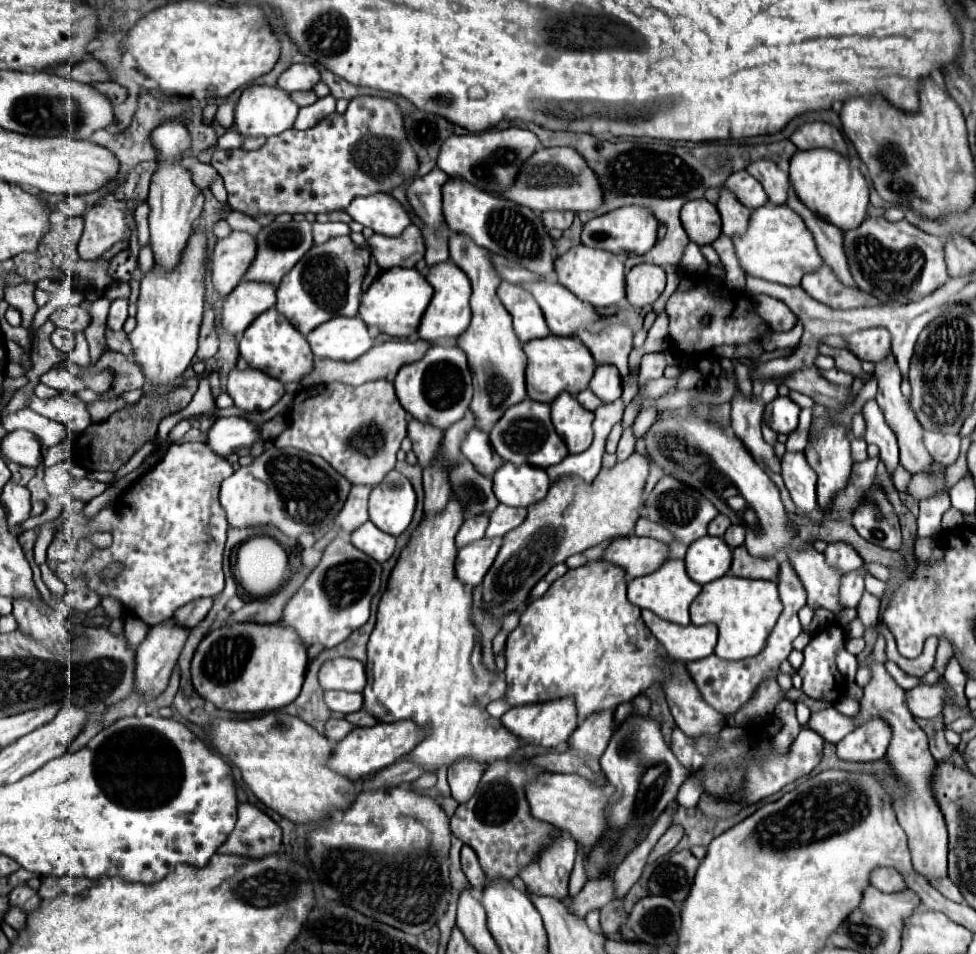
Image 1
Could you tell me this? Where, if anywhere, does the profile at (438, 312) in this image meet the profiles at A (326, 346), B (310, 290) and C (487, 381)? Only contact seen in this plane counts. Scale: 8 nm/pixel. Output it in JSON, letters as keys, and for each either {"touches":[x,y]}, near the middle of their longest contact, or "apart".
{"A":"apart","B":"apart","C":{"touches":[469,298]}}

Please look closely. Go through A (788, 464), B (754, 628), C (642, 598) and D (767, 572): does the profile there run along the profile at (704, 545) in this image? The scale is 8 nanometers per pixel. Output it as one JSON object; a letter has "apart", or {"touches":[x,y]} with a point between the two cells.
{"A":"apart","B":{"touches":[715,580]},"C":{"touches":[689,576]},"D":{"touches":[731,561]}}

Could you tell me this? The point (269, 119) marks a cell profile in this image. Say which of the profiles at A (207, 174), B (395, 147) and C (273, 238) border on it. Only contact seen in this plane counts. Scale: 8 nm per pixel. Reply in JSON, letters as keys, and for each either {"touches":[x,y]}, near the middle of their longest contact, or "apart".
{"A":"apart","B":{"touches":[279,132]},"C":"apart"}

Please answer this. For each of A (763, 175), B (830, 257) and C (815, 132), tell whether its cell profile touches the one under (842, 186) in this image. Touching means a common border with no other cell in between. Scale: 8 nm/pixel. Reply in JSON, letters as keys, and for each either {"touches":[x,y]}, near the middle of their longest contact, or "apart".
{"A":{"touches":[789,177]},"B":{"touches":[815,211]},"C":{"touches":[826,148]}}

